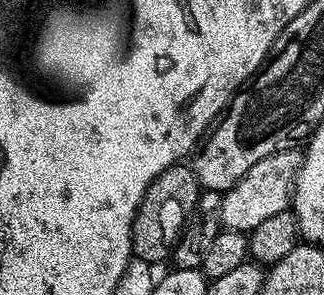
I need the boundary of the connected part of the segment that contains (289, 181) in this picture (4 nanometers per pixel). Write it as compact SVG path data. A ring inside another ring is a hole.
M296 149L270 153L253 165L250 173L238 181L229 191L223 192L220 205L221 224L229 231L251 233L262 221L274 217L274 213L289 210L292 202L292 188L296 186L296 175L300 171L301 152Z

